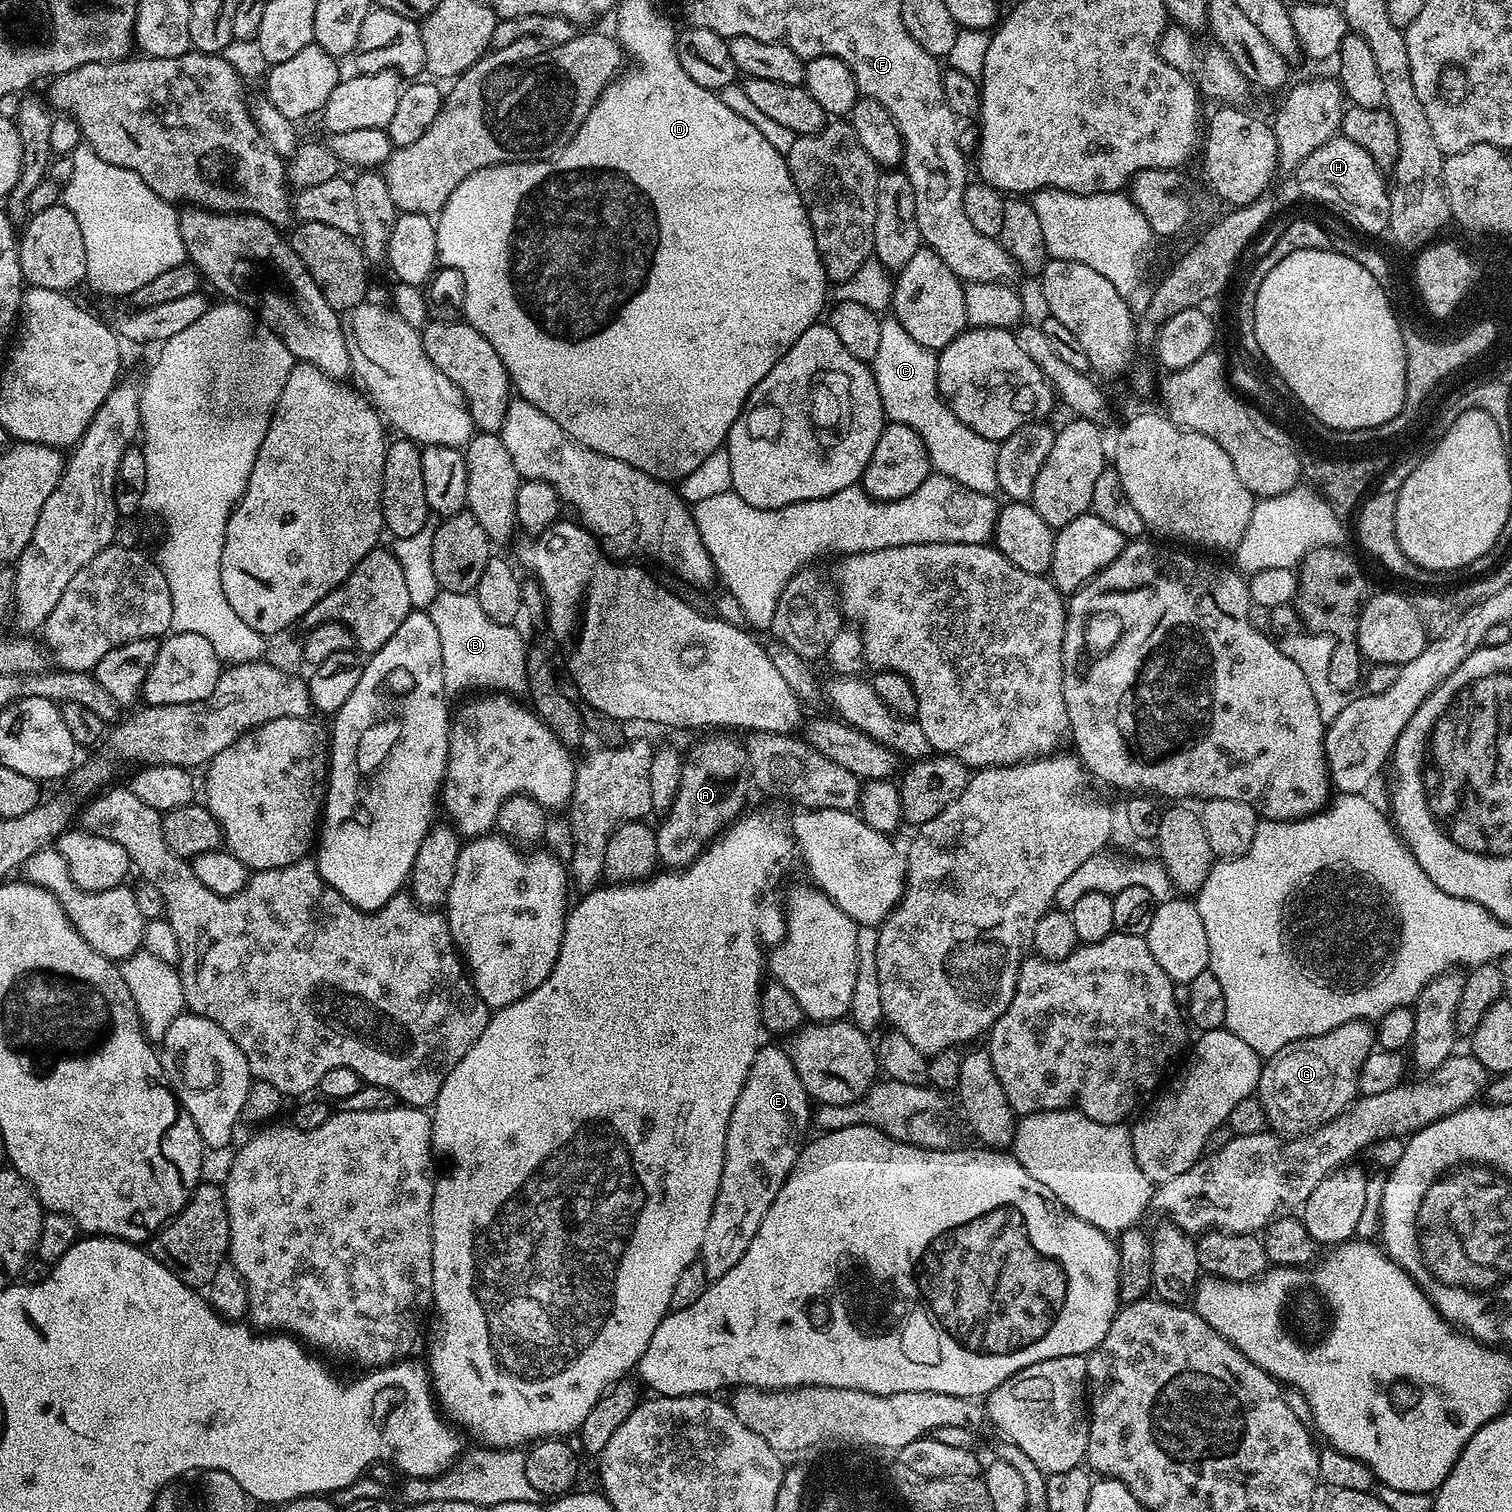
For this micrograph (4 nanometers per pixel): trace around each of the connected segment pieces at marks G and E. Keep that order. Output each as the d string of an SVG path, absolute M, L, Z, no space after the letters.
M1352 1020L1321 1036L1295 1040L1282 1046L1280 1052L1267 1057L1260 1069L1260 1081L1256 1084L1255 1095L1262 1102L1268 1115L1269 1125L1277 1133L1288 1138L1313 1132L1323 1124L1339 1116L1358 1096L1360 1071L1366 1058L1374 1051L1374 1028L1367 1020Z
M765 1043L757 1048L754 1054L754 1062L750 1066L750 1070L746 1074L746 1082L742 1086L742 1090L738 1094L738 1100L734 1102L734 1110L730 1114L730 1126L726 1130L726 1146L724 1147L724 1165L722 1166L722 1178L718 1186L718 1194L714 1198L714 1210L710 1214L710 1222L706 1226L706 1234L704 1235L704 1246L702 1249L702 1263L709 1281L722 1278L722 1274L726 1274L729 1270L740 1261L740 1256L746 1254L746 1250L750 1246L750 1242L754 1238L754 1234L758 1234L758 1226L762 1226L762 1218L766 1218L766 1210L770 1210L770 1206L774 1202L774 1198L778 1194L778 1190L783 1186L788 1173L792 1171L792 1165L796 1163L798 1155L798 1143L796 1139L800 1136L800 1131L807 1124L810 1124L810 1108L808 1112L808 1104L810 1105L810 1097L806 1089L802 1086L798 1070L794 1070L794 1062L791 1056L783 1047L779 1048L776 1044Z

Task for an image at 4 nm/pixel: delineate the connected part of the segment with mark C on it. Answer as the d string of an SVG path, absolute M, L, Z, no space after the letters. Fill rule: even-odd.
M894 316L885 317L880 328L877 356L872 361L885 417L895 424L908 425L923 438L933 469L962 487L993 495L998 489L997 443L982 438L961 422L944 401L937 386L937 355L916 342Z

